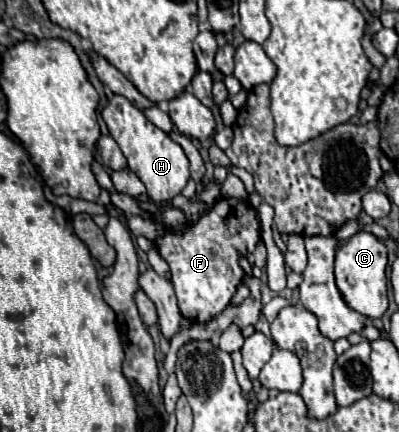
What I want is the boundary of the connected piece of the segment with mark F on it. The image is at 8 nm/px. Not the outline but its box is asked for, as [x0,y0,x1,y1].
[155,198,261,324]

